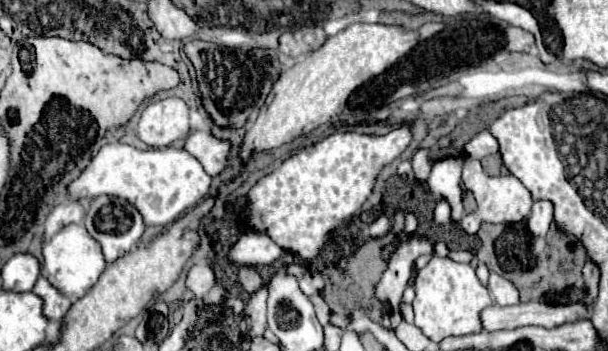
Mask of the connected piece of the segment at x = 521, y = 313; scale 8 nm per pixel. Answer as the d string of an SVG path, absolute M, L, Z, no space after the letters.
M527 302L517 306L487 306L481 312L481 326L485 332L513 330L519 326L535 324L543 328L555 328L563 324L573 324L577 320L589 318L591 310L585 302L573 304L551 304L551 302Z

